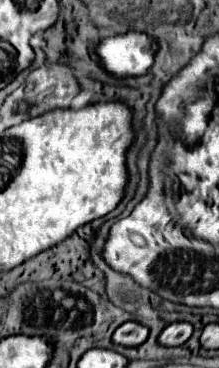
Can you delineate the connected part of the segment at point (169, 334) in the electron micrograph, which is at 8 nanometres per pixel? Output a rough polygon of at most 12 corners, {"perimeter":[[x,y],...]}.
{"perimeter":[[187,321],[167,325],[159,343],[183,345],[193,333]]}

